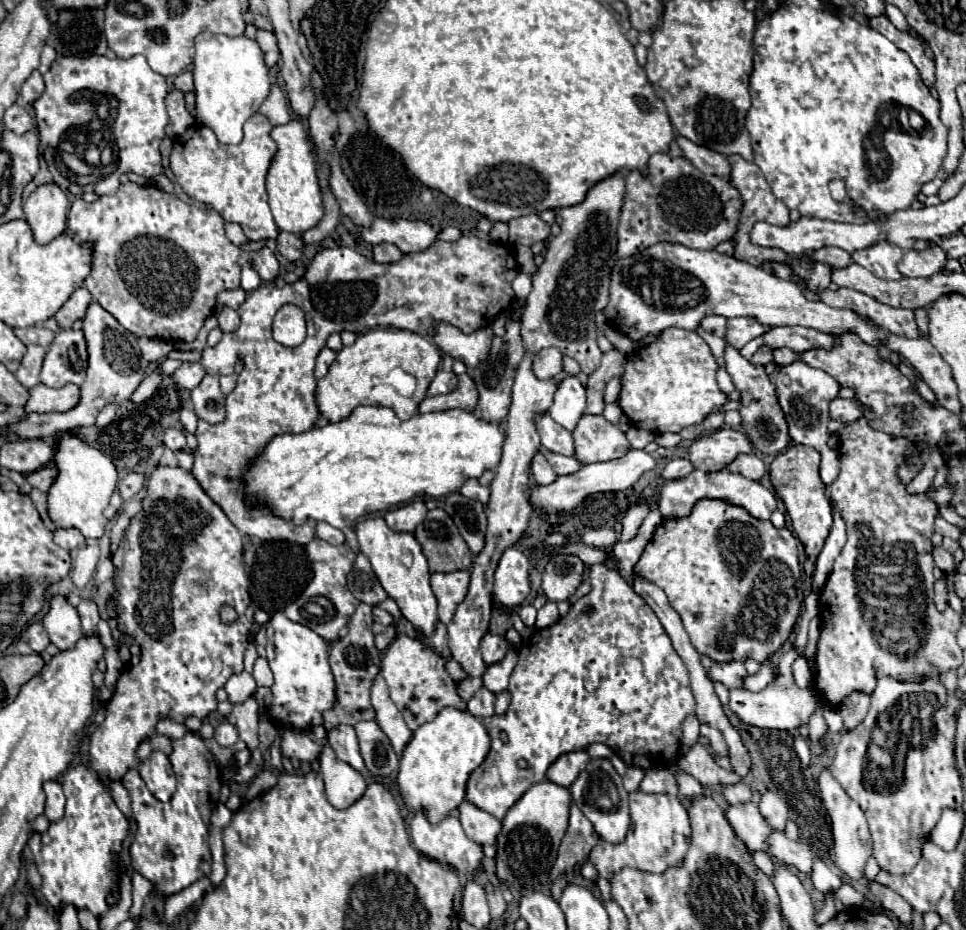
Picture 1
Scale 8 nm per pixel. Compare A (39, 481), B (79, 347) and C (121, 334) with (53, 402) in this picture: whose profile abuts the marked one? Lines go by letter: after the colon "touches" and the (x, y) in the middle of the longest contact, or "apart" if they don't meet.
A: apart
B: touches (57, 388)
C: touches (58, 411)

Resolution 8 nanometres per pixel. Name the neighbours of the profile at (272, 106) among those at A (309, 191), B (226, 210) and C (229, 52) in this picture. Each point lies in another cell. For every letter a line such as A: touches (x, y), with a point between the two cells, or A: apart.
A: touches (284, 123)
B: touches (266, 118)
C: touches (266, 97)

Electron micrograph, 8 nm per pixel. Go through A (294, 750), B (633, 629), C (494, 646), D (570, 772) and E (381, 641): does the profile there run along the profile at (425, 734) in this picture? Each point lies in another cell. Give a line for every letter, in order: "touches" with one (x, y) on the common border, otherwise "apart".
A: apart
B: touches (482, 761)
C: apart
D: apart
E: apart

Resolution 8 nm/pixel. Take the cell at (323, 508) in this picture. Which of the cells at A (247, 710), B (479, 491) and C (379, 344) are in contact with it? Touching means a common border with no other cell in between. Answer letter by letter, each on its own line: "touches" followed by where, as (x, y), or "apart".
A: apart
B: touches (466, 481)
C: touches (375, 405)

